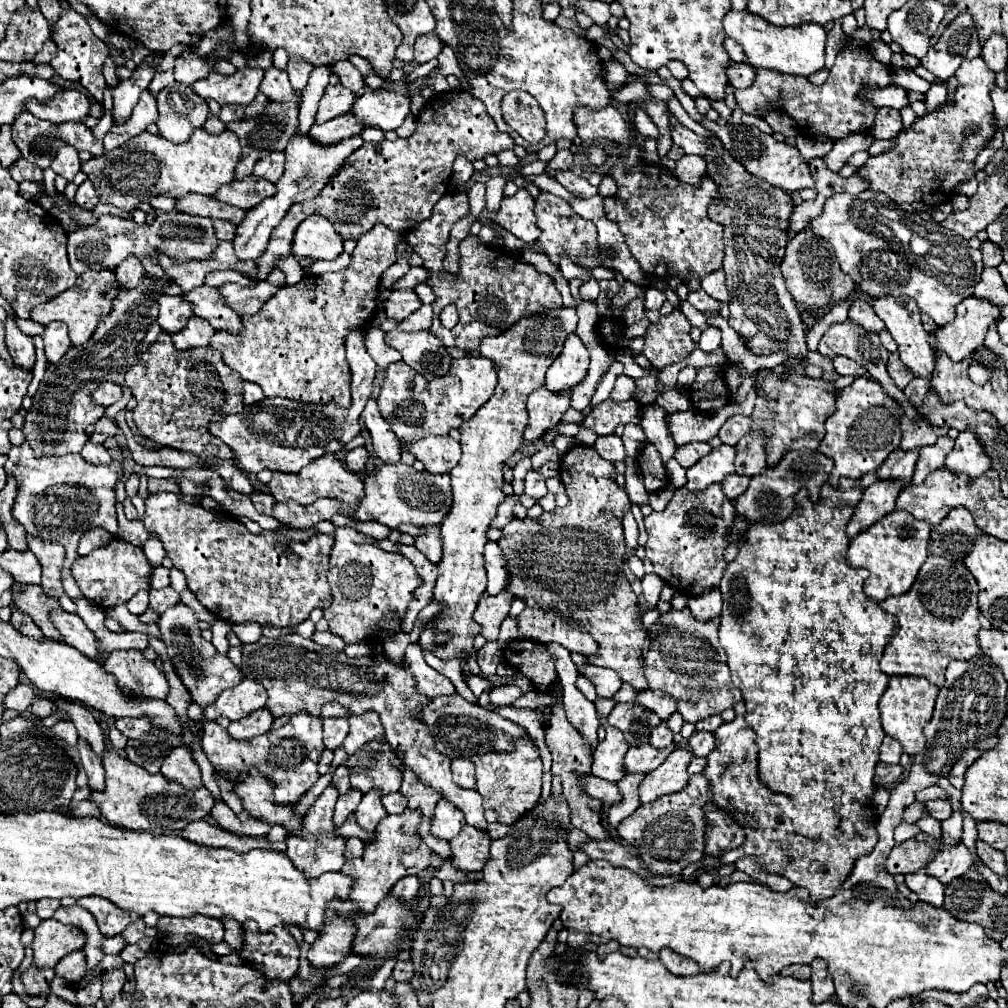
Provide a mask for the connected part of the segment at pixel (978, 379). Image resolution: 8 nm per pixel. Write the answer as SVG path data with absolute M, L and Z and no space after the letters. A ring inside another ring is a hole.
M973 362L973 364L969 366L969 376L971 376L971 380L973 380L975 384L983 384L983 382L987 382L989 376L991 376L991 366Z

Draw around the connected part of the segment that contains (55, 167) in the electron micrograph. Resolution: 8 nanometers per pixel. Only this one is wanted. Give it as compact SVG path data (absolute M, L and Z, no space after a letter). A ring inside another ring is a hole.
M63 144L63 146L57 150L55 158L51 160L51 170L53 170L55 174L63 176L63 178L69 180L69 182L71 182L73 176L79 172L79 166L81 166L81 162L79 162L79 156L77 156L77 150L71 148L69 144Z

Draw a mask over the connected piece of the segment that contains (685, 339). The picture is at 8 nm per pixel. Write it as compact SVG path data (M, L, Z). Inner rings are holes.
M675 308L669 316L661 316L655 324L649 324L643 334L643 354L649 356L649 362L657 368L685 360L697 348L689 338L689 330L689 320Z

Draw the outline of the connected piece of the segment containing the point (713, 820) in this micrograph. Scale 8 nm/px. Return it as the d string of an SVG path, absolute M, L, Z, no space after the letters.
M707 806L707 856L721 856L727 850L739 848L745 842L745 832L727 814L715 806Z

